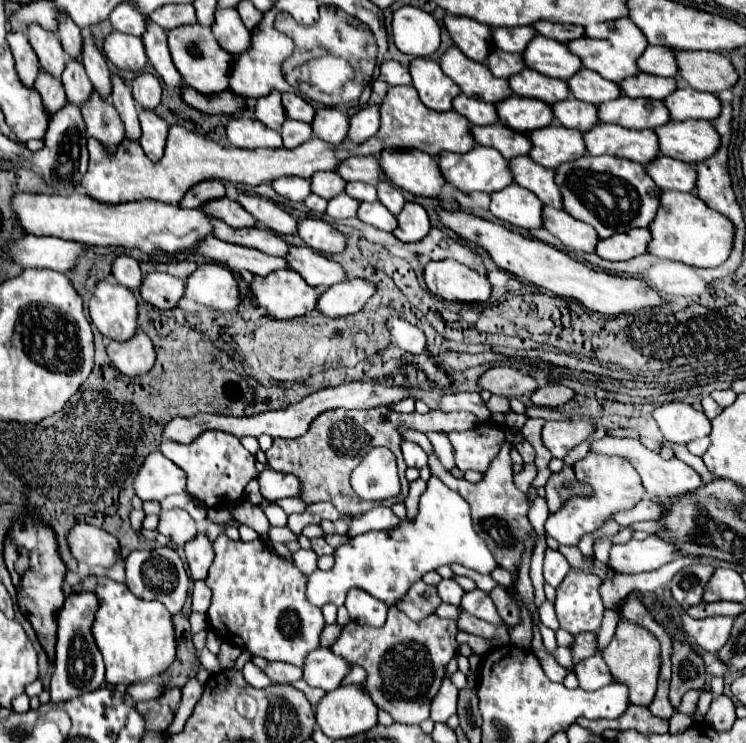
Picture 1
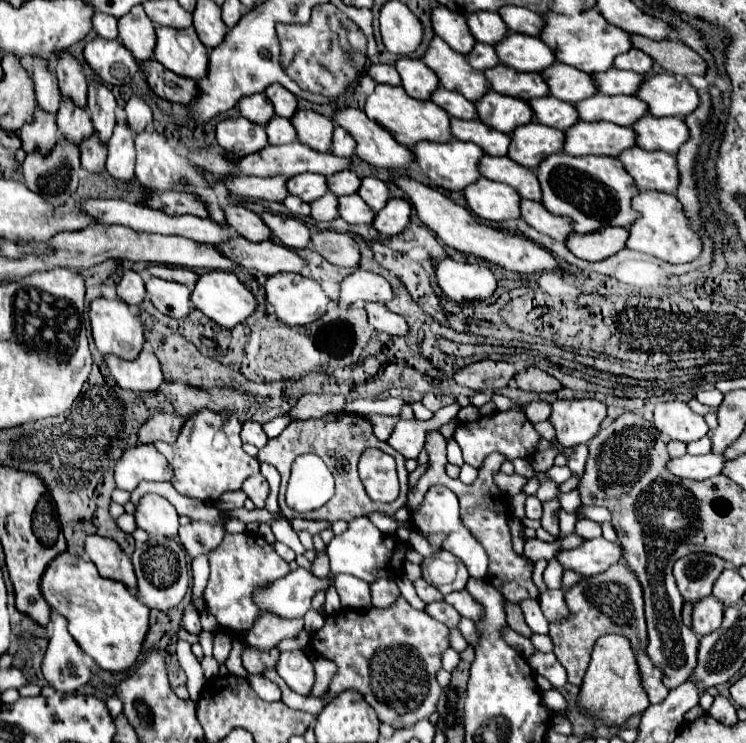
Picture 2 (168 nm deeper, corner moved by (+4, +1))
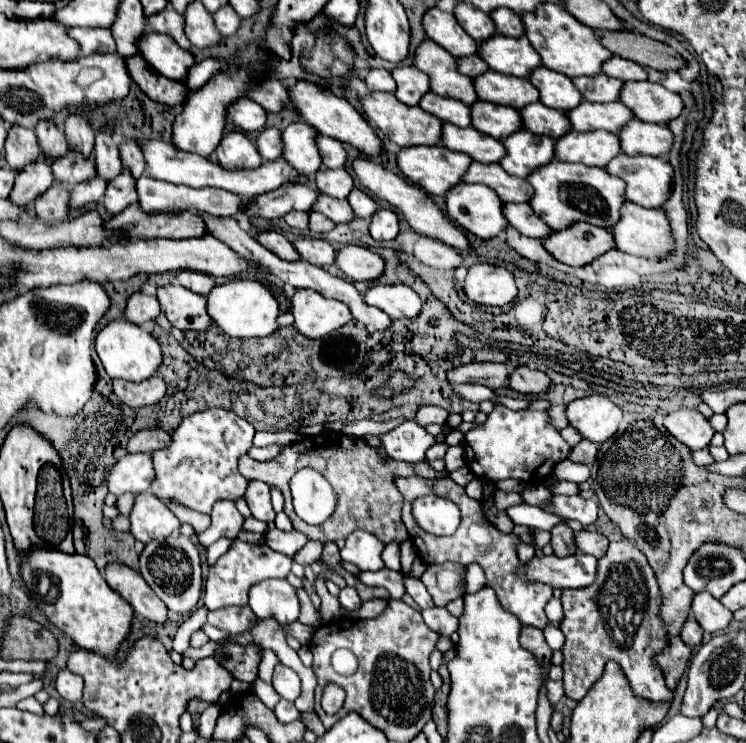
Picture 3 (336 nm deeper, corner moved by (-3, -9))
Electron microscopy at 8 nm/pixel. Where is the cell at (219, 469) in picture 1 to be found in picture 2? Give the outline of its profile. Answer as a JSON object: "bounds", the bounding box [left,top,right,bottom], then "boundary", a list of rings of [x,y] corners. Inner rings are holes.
{"bounds":[153,410,259,502],"boundary":[[[199,410],[191,414],[175,442],[155,442],[153,446],[167,458],[173,468],[171,484],[183,496],[213,502],[227,490],[241,490],[243,482],[259,472],[259,462],[245,454],[241,448],[241,422],[235,414],[223,414],[213,410]]]}

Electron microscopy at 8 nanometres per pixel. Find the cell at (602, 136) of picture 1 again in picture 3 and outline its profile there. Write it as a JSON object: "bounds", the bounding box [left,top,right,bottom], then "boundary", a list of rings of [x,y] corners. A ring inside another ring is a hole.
{"bounds":[556,130,620,168],"boundary":[[[606,130],[568,132],[556,142],[556,158],[562,162],[580,162],[586,166],[606,168],[606,164],[620,154],[620,140]]]}

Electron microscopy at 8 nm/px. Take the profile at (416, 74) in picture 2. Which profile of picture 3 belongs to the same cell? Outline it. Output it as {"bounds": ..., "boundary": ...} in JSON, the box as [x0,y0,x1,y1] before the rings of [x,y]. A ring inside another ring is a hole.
{"bounds":[392,66,430,106],"boundary":[[[402,66],[402,68],[394,68],[392,76],[398,84],[396,88],[396,98],[408,106],[416,106],[420,104],[422,96],[430,90],[430,80],[424,72],[420,72],[416,66]]]}

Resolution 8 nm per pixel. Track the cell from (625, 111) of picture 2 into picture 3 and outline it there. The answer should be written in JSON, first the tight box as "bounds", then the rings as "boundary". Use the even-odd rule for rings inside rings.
{"bounds":[568,102,634,134],"boundary":[[[582,102],[578,108],[568,112],[568,118],[572,128],[578,132],[608,130],[616,134],[628,124],[628,120],[634,120],[634,114],[622,102],[610,102],[610,104]]]}

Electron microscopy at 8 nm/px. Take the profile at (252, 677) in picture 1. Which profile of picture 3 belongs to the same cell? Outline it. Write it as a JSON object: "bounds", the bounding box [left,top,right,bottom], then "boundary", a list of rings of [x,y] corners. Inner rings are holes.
{"bounds":[274,698,300,722],"boundary":[[[284,698],[274,706],[274,714],[276,714],[276,718],[280,722],[292,722],[292,720],[296,720],[300,716],[300,712],[296,710],[296,706],[292,702],[284,700]]]}

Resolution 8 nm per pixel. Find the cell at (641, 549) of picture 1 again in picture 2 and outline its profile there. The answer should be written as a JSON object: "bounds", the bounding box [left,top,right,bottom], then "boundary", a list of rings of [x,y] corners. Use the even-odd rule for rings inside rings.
{"bounds":[557,538,621,576],"boundary":[[[595,538],[583,542],[577,548],[561,550],[557,558],[563,570],[573,570],[583,576],[593,576],[601,574],[603,570],[621,560],[621,546],[607,542],[605,538]]]}

